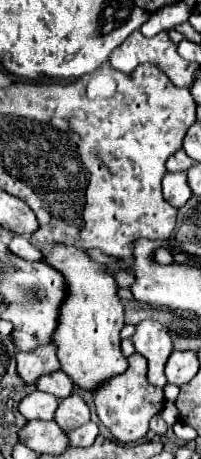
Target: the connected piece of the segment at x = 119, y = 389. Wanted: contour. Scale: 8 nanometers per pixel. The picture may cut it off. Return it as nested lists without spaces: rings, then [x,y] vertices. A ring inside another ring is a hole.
[[[133,353],[127,357],[127,361],[129,361],[129,367],[125,373],[119,373],[119,375],[103,381],[97,389],[91,391],[99,421],[111,431],[111,435],[119,443],[133,443],[133,441],[143,439],[145,433],[149,431],[151,417],[157,415],[165,403],[163,389],[153,387],[145,377],[145,373],[147,373],[145,357],[139,353]]]

